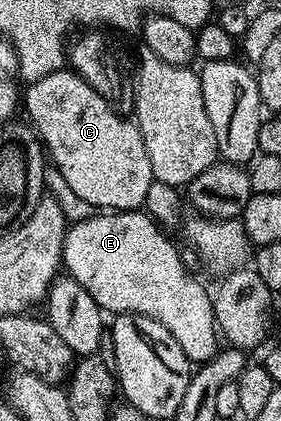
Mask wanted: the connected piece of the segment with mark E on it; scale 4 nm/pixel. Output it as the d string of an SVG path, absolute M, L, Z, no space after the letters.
M116 210L78 221L64 234L63 267L108 314L152 316L174 334L186 358L199 366L218 351L213 297L188 273L178 249L151 216L140 210Z

